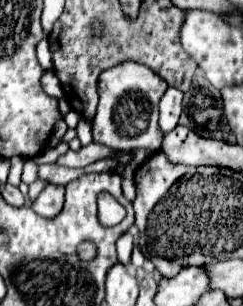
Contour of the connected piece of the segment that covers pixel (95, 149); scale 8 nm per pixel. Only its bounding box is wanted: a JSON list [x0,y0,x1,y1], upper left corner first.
[55,143,121,167]

